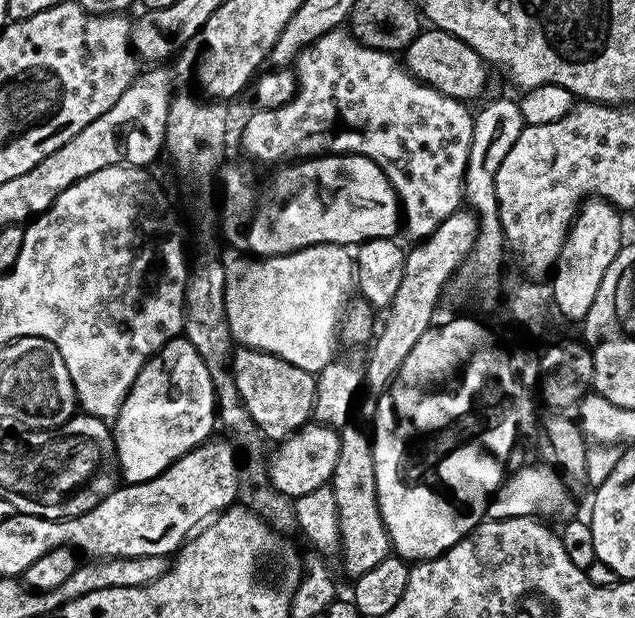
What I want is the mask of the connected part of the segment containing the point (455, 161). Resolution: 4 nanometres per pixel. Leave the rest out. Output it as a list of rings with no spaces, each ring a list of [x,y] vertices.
[[[338,28],[319,36],[307,48],[303,48],[297,55],[295,63],[295,77],[297,80],[297,92],[293,99],[283,108],[274,110],[254,109],[253,115],[245,122],[245,127],[241,130],[241,146],[245,149],[245,154],[249,158],[254,158],[257,162],[277,162],[273,164],[288,164],[307,158],[319,158],[327,154],[362,154],[364,158],[370,158],[387,176],[387,180],[395,188],[398,198],[403,207],[403,230],[410,234],[410,239],[420,240],[431,236],[447,216],[451,216],[456,210],[462,209],[463,195],[465,192],[465,173],[467,172],[467,160],[471,156],[471,136],[473,135],[474,115],[469,114],[469,110],[464,101],[459,98],[452,98],[427,84],[423,84],[415,76],[411,76],[405,69],[402,59],[396,53],[388,50],[376,50],[367,44],[363,44],[357,39],[353,31],[348,28]]]

